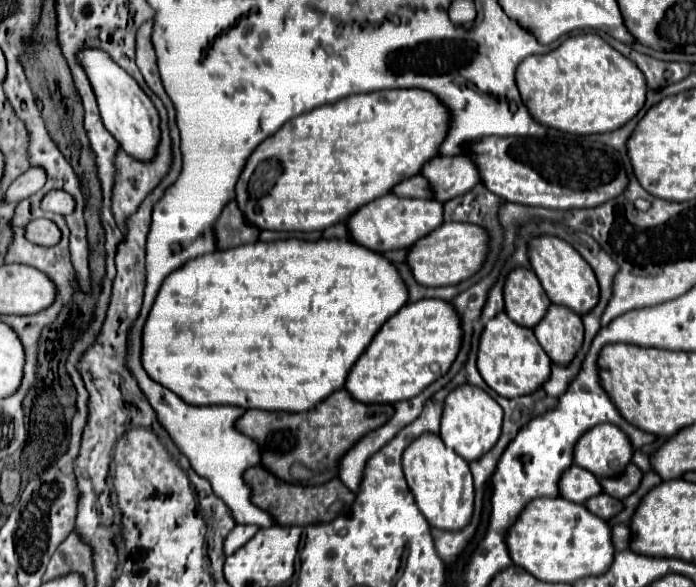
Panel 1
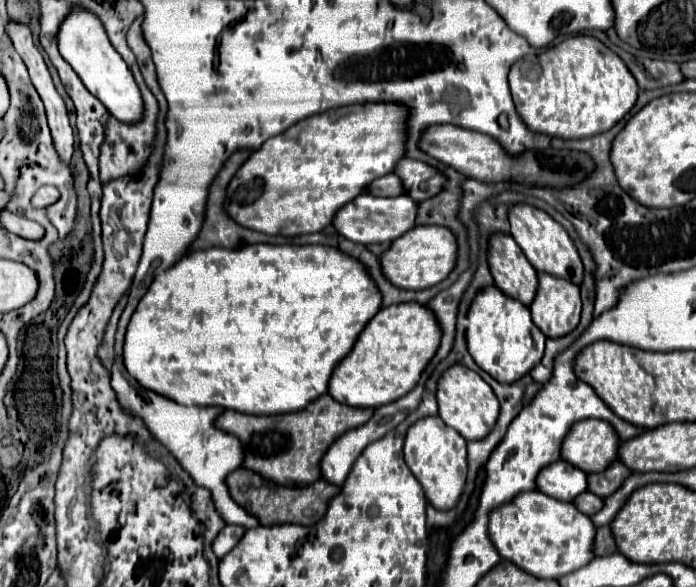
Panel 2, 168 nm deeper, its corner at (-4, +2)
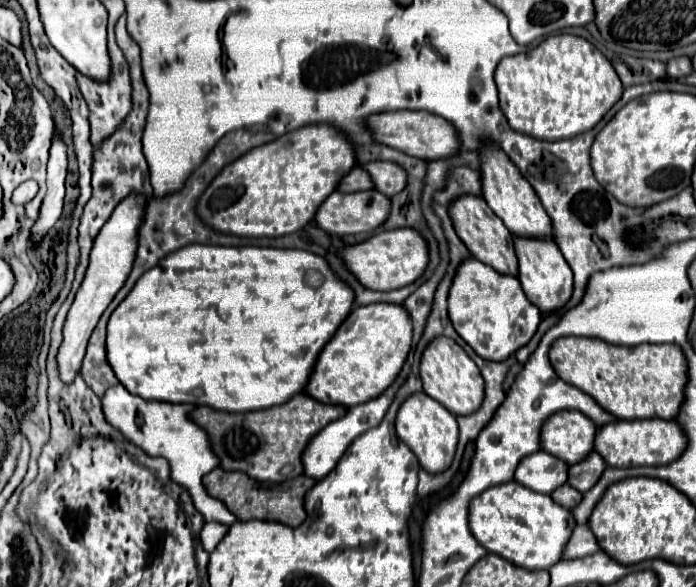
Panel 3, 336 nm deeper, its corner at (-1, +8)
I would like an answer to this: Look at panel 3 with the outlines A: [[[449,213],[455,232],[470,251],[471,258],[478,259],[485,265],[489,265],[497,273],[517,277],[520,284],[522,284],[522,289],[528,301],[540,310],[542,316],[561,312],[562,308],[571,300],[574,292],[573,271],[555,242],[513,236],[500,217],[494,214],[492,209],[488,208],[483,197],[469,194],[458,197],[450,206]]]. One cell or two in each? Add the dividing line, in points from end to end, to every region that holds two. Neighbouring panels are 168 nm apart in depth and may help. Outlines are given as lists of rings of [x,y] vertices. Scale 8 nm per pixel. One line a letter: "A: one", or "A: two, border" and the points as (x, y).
A: two, border (513, 236), (513, 246), (517, 257), (517, 277)

